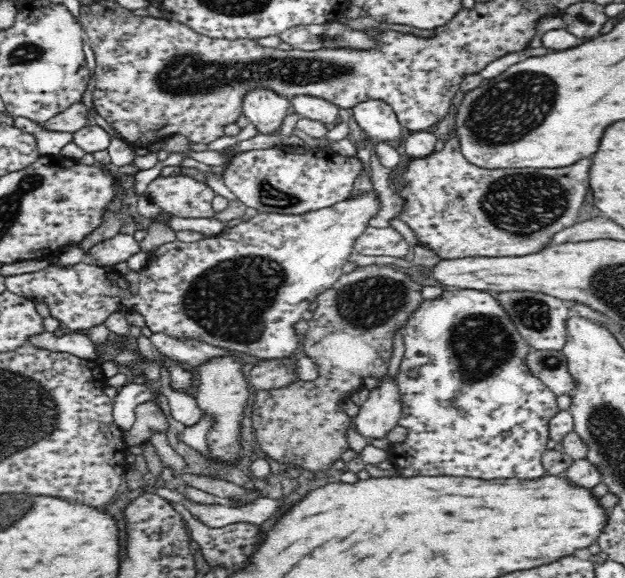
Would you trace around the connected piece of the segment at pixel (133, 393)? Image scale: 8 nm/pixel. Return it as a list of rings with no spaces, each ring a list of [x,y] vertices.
[[[146,384],[123,385],[113,401],[114,422],[124,432],[129,431],[136,420],[135,406],[147,401],[156,401],[157,397],[157,393],[149,390]]]

